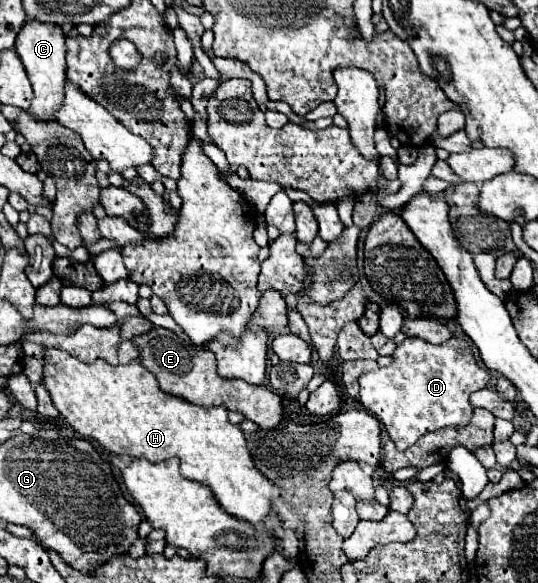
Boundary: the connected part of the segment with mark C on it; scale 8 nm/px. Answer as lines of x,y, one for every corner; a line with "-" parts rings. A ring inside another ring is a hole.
26,19
22,29
18,31
16,37
16,53
20,55
24,69
30,77
30,83
34,87
34,99
32,99
32,107
30,113
36,119
52,119
54,111
58,111
58,105
62,105
62,97
64,97
64,31
60,25
54,23
42,23
38,19

